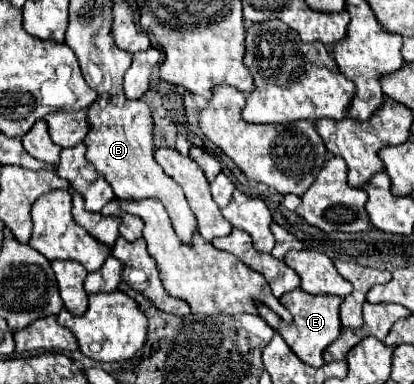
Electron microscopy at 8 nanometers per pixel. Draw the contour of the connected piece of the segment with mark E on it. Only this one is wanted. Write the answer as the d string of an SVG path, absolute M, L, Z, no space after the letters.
M294 289L286 295L280 297L280 303L290 311L292 321L286 323L282 321L270 307L258 303L258 315L274 329L282 335L282 339L286 341L286 345L296 353L296 357L312 367L322 367L324 359L322 359L322 351L338 337L338 333L342 331L342 325L338 321L338 305L342 303L342 297L336 295L310 295L302 289Z

